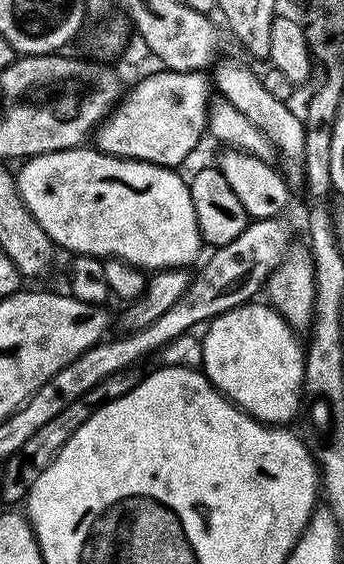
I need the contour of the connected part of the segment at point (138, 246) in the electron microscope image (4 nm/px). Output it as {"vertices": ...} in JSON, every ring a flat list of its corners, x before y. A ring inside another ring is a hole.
{"vertices":[[86,144,73,146,71,150,36,154,19,166,22,167,16,170,16,181,20,196,55,247,62,249,63,246,74,256,87,254,103,260,119,258,143,272,190,268,194,261,199,261,198,253,204,249,204,241,187,179,182,179,177,169,136,162,132,158,113,158]]}

